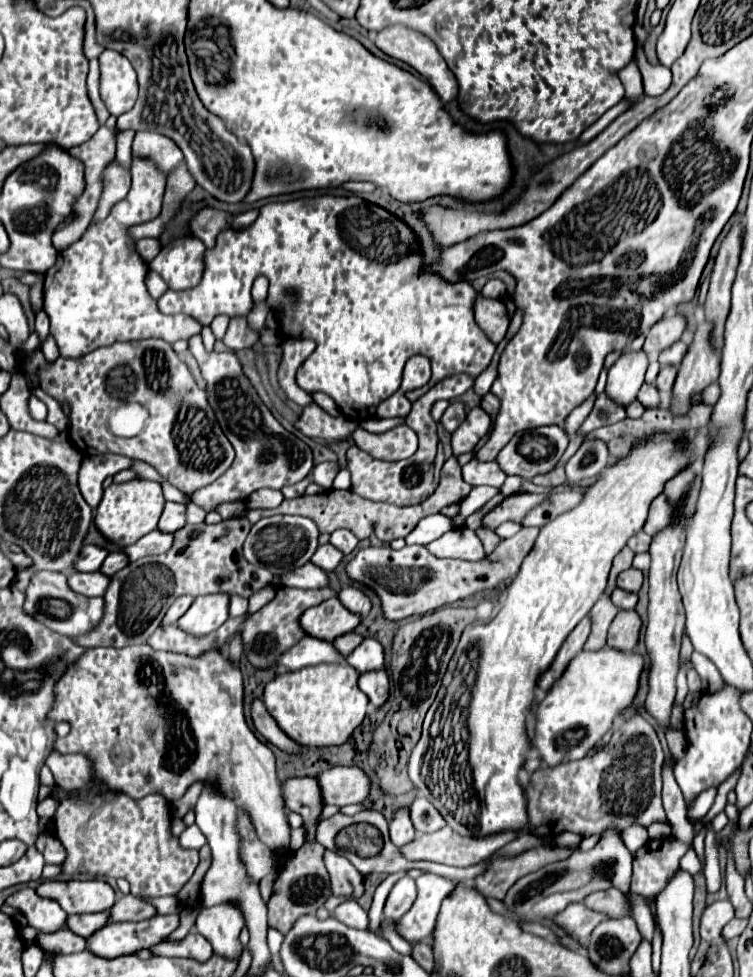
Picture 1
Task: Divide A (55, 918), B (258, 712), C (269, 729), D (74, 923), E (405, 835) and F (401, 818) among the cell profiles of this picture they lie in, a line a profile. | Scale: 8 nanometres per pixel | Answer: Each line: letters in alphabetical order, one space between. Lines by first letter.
A
B C
D
E F

